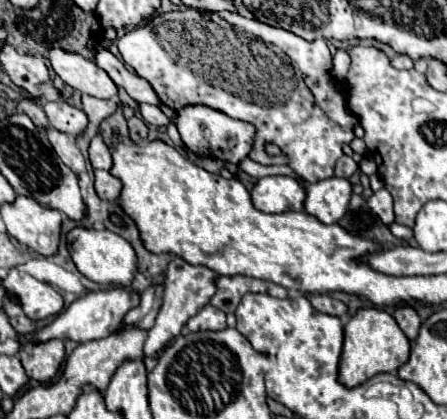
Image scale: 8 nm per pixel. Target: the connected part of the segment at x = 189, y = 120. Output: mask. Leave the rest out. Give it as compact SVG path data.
M189 105L183 107L177 113L177 129L181 135L183 145L187 151L199 155L199 157L217 157L225 163L241 163L243 159L249 157L249 151L253 149L257 129L251 123L245 123L241 119L233 119L225 115L223 111L211 109L211 107L201 107L201 105Z

